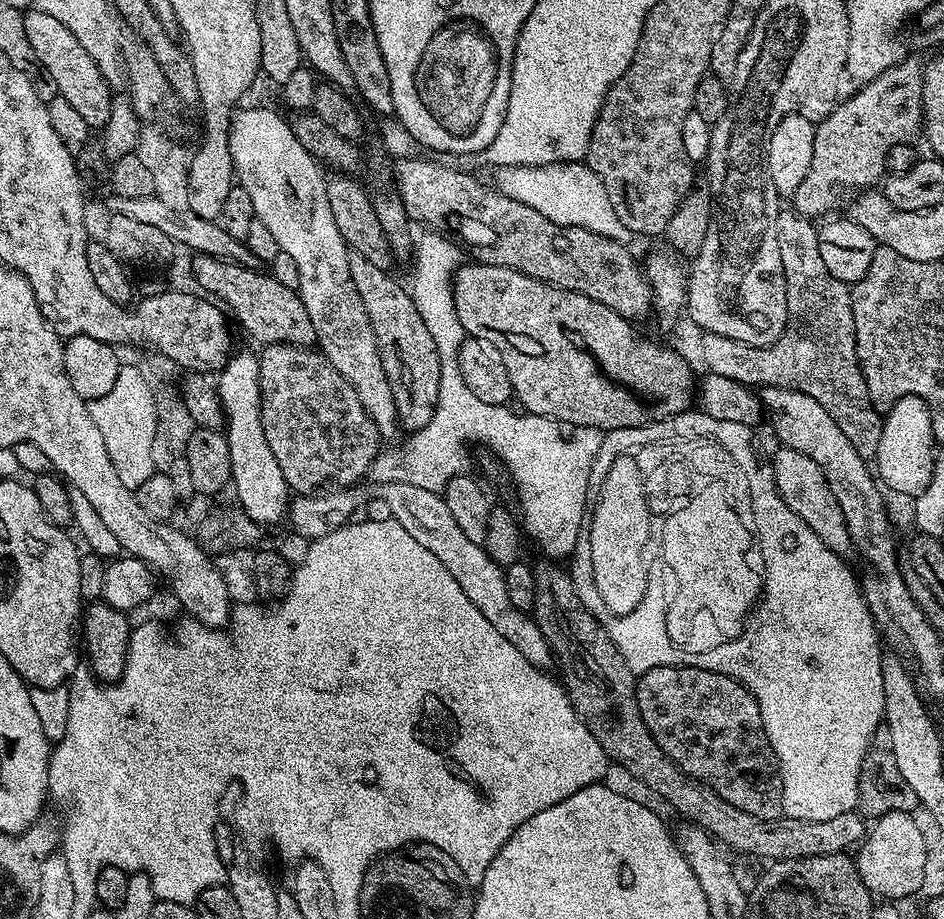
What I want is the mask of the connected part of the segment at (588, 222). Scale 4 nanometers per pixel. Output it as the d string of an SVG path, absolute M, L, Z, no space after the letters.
M587 163L547 164L546 166L506 166L495 169L496 191L506 194L506 198L514 198L526 206L538 210L550 222L562 226L578 226L582 230L594 230L594 234L602 234L602 238L617 240L622 245L631 245L634 233L622 226L618 214L614 214L614 205L606 194L606 186L602 186L602 178L590 170Z

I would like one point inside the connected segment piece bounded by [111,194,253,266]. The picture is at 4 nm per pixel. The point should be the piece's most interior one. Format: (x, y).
(207, 237)

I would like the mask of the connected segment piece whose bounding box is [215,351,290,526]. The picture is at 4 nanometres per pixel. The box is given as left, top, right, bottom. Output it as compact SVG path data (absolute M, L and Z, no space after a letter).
M237 351L229 356L223 368L215 377L216 392L220 396L220 405L224 411L224 428L230 446L230 481L231 491L236 491L236 500L239 511L254 521L255 524L267 526L267 524L284 524L290 503L290 489L286 478L282 478L282 469L270 451L270 442L266 442L266 430L262 430L262 406L260 405L260 379L258 378L259 355Z

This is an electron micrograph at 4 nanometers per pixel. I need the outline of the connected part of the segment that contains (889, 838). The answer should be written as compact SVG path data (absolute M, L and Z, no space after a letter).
M891 812L879 817L873 823L876 825L867 829L854 859L858 874L872 891L873 897L901 902L923 886L924 875L928 872L928 844L916 818L906 812Z

